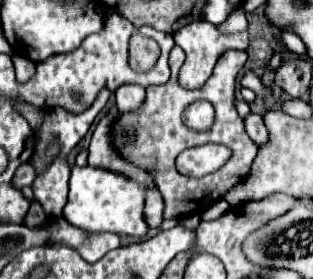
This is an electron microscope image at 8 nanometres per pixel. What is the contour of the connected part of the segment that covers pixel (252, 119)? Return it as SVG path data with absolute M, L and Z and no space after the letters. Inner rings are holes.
M248 114L248 116L244 118L244 128L246 128L246 134L248 134L258 146L268 140L268 130L266 130L266 126L264 126L264 122L262 122L262 116L258 116L258 114Z

